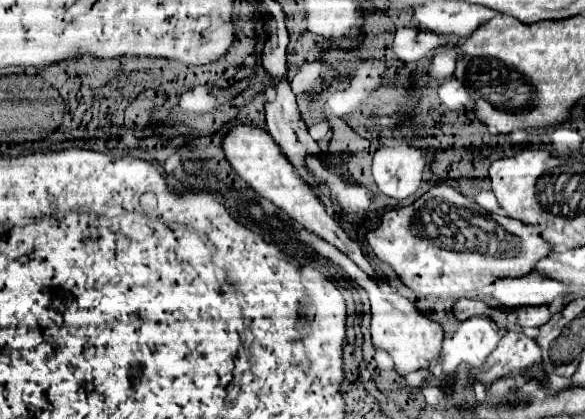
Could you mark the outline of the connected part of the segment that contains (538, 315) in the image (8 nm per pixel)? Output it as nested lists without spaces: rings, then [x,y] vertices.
[[[522,306],[516,310],[516,324],[520,328],[526,326],[540,326],[550,318],[548,308],[536,308],[536,306]]]

